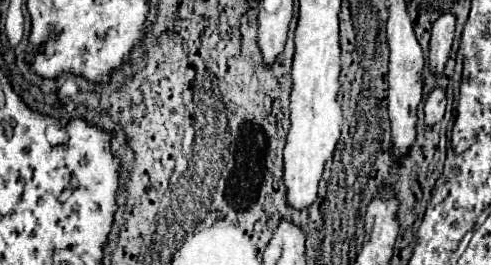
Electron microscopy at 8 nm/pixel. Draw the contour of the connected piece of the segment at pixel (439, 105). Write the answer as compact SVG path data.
M433 89L425 101L425 123L433 127L445 115L445 89Z

